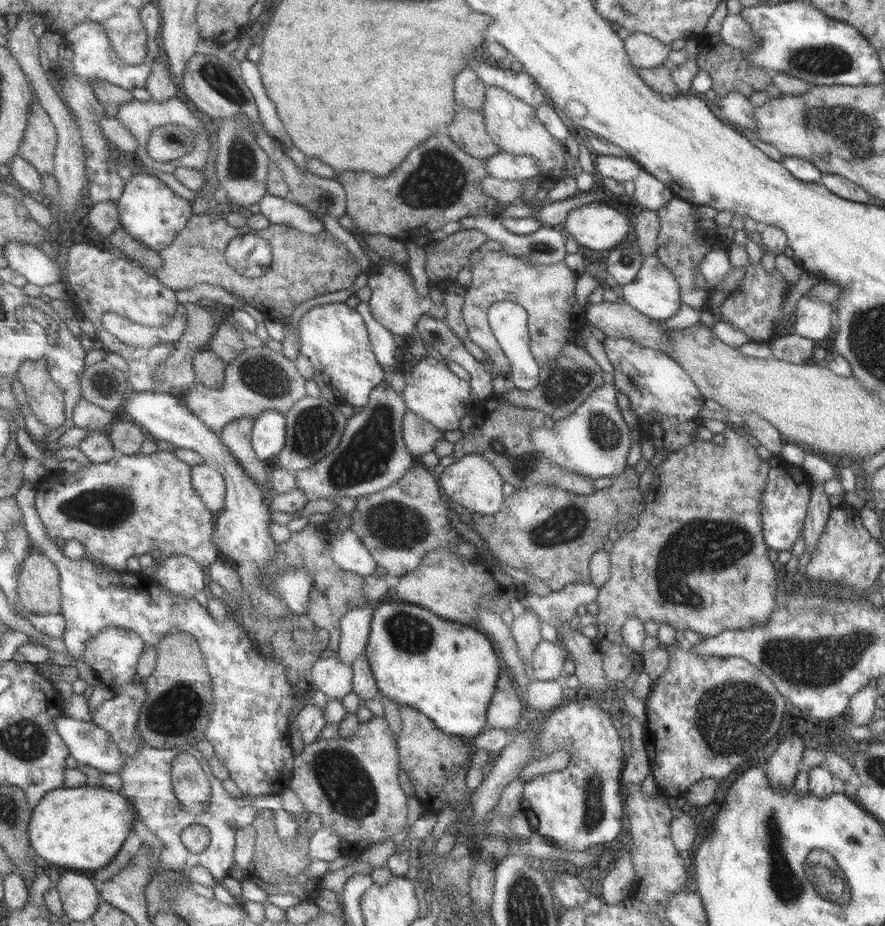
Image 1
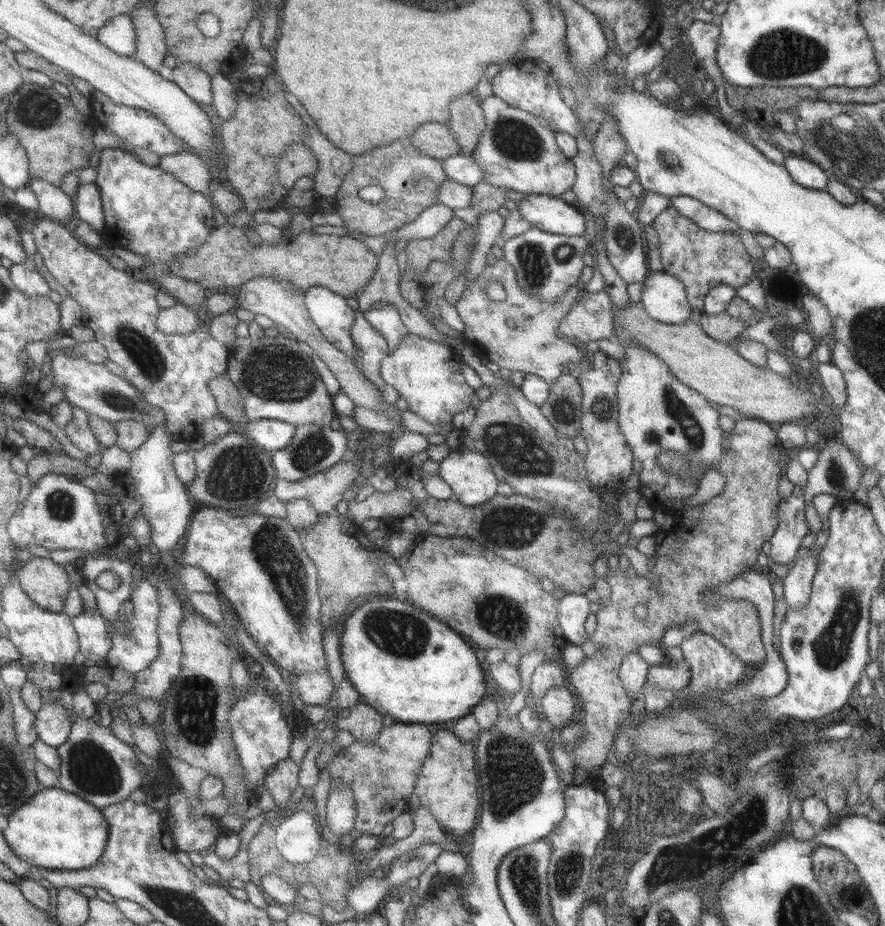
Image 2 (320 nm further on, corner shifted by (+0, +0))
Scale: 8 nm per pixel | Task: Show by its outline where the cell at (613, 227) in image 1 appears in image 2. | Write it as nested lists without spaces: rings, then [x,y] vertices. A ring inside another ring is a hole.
[[[530,194],[518,202],[520,213],[544,232],[562,236],[581,236],[585,230],[583,210],[576,203],[566,203],[560,197]]]

